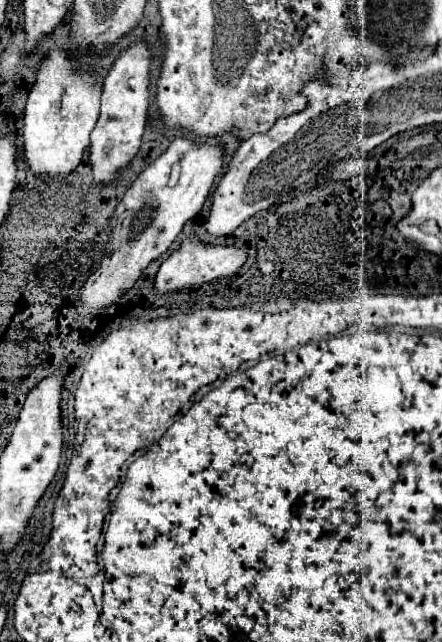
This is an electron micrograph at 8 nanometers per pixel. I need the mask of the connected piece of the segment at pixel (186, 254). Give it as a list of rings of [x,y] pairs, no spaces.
[[[190,232],[182,242],[176,252],[172,252],[160,266],[156,274],[154,286],[160,292],[172,292],[172,290],[182,290],[182,288],[192,288],[202,282],[210,282],[214,278],[222,278],[228,274],[238,272],[248,260],[248,252],[238,246],[214,246],[214,244],[204,244],[196,232]]]

